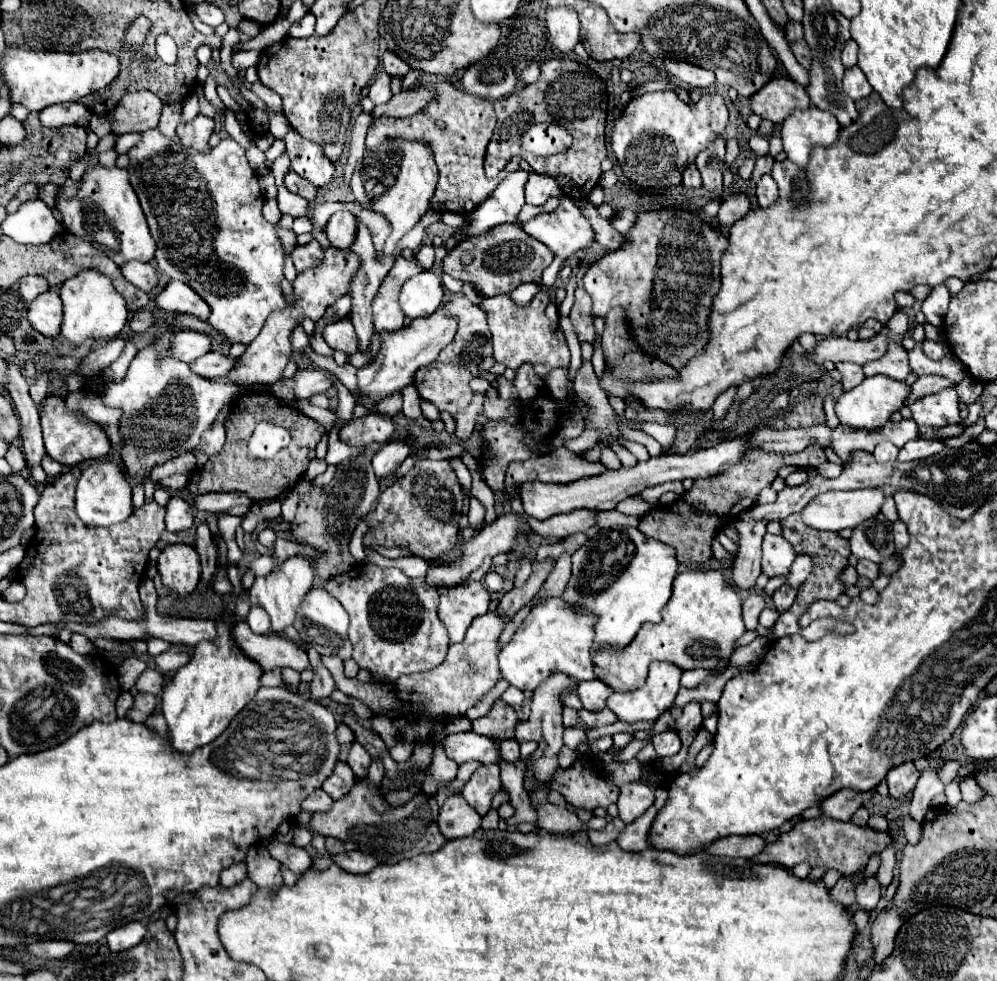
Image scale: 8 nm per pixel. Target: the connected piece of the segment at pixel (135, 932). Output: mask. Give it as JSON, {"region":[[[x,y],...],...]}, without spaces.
{"region":[[[134,922],[134,924],[126,924],[126,926],[120,926],[116,930],[112,930],[106,940],[108,940],[108,948],[110,952],[122,952],[122,950],[128,950],[136,944],[140,944],[146,936],[146,926],[142,922]]]}

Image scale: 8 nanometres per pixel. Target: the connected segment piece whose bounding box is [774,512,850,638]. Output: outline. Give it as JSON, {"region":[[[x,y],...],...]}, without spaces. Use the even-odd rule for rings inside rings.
{"region":[[[792,514],[788,516],[786,520],[780,520],[782,524],[782,536],[794,546],[794,550],[798,554],[808,554],[814,562],[812,566],[812,572],[810,576],[804,580],[804,584],[798,588],[798,596],[792,604],[792,608],[788,608],[784,614],[780,614],[780,618],[776,620],[776,626],[774,626],[774,634],[776,638],[782,638],[782,636],[788,636],[788,634],[794,634],[798,630],[798,618],[808,610],[808,606],[816,600],[838,600],[838,596],[844,594],[844,584],[842,580],[838,578],[842,574],[842,570],[848,566],[848,556],[850,556],[850,544],[848,540],[844,540],[840,534],[836,532],[820,532],[820,530],[814,530],[810,526],[806,526],[802,522],[802,514]]]}

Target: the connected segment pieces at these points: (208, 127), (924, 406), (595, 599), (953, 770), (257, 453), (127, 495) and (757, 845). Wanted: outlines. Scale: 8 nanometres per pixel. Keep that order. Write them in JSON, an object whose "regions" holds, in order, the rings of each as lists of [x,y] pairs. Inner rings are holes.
{"regions":[[[[198,114],[192,122],[180,122],[176,134],[182,138],[182,144],[188,144],[196,150],[208,150],[208,138],[214,130],[214,120],[210,116]]],[[[946,388],[944,392],[924,396],[916,400],[910,406],[910,410],[912,410],[912,420],[918,426],[942,428],[942,426],[962,424],[960,410],[958,410],[958,394],[954,388]]],[[[638,528],[600,530],[586,546],[572,554],[572,578],[562,598],[600,616],[596,624],[594,650],[602,646],[624,648],[642,624],[660,622],[660,610],[670,600],[672,582],[678,572],[676,550],[644,536]]],[[[950,760],[944,763],[939,772],[939,778],[944,785],[949,784],[956,777],[959,768],[960,765],[957,760]]],[[[260,422],[248,442],[248,452],[254,458],[270,460],[278,454],[278,450],[286,448],[288,442],[290,442],[288,430],[284,430],[282,426],[270,424],[270,422]]],[[[96,462],[82,472],[76,488],[76,514],[80,516],[80,520],[84,520],[84,524],[110,526],[124,522],[132,512],[132,486],[128,484],[124,472],[116,464]]],[[[728,836],[710,844],[706,852],[730,858],[754,858],[764,850],[766,844],[768,842],[762,836]]]]}

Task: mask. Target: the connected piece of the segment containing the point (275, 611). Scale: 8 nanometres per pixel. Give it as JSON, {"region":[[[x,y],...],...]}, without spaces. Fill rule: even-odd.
{"region":[[[298,554],[298,556],[290,556],[280,568],[276,568],[268,576],[256,578],[256,582],[252,584],[248,594],[250,594],[252,604],[260,604],[268,612],[268,616],[272,620],[272,630],[282,632],[286,626],[294,624],[296,608],[300,606],[300,602],[304,600],[304,596],[312,588],[312,584],[314,584],[312,564],[304,556]]]}

